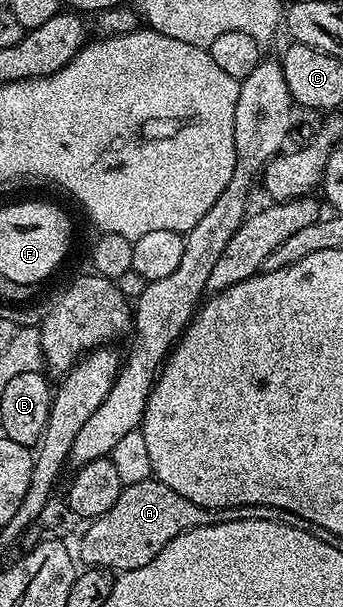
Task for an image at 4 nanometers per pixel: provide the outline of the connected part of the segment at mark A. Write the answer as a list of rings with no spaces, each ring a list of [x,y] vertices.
[[[150,479],[141,483],[133,483],[123,488],[121,495],[117,499],[117,503],[113,503],[113,507],[109,507],[109,511],[105,511],[105,515],[94,518],[88,524],[91,526],[84,531],[83,538],[79,541],[79,553],[77,549],[77,557],[84,566],[97,569],[122,571],[124,569],[145,567],[145,563],[157,559],[157,554],[161,551],[161,547],[165,547],[165,543],[177,539],[177,535],[181,535],[190,529],[196,529],[202,525],[214,525],[217,517],[221,521],[269,519],[270,521],[285,523],[286,525],[300,524],[299,517],[293,515],[293,511],[285,511],[277,507],[265,507],[264,505],[242,505],[241,507],[233,507],[232,509],[221,509],[216,513],[214,509],[206,509],[197,503],[189,503],[189,499],[185,499],[185,495],[177,495],[177,491],[173,491],[173,487],[165,487],[165,483]]]

